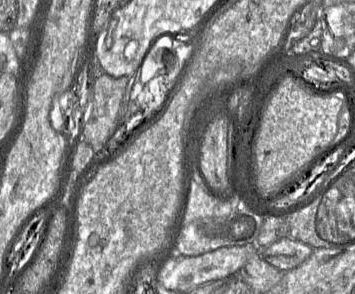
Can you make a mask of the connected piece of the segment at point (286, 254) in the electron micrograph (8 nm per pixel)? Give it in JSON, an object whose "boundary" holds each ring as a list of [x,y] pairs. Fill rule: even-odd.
{"boundary":[[[290,237],[281,238],[260,248],[262,257],[281,271],[288,271],[301,265],[313,251],[311,246]]]}

